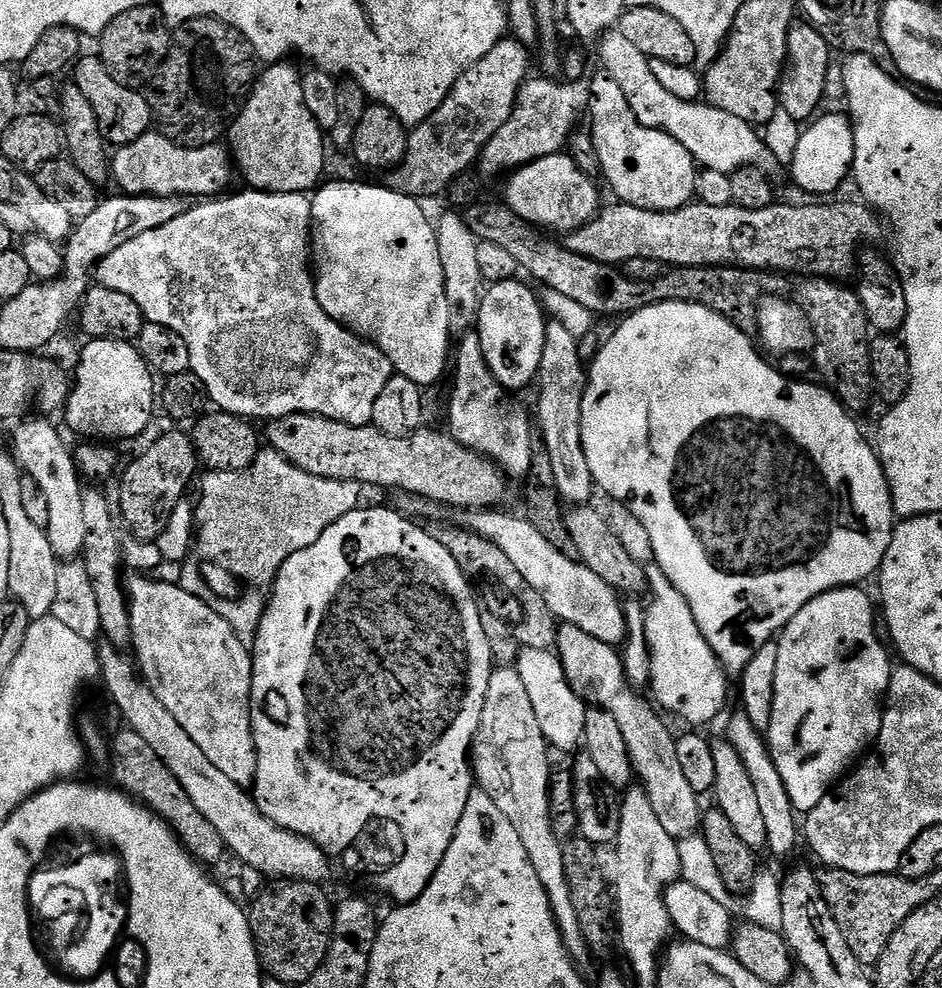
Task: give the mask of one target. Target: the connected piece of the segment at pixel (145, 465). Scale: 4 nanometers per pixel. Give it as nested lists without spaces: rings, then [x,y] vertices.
[[[168,432],[165,436],[160,436],[128,469],[124,472],[124,477],[120,480],[120,510],[118,512],[124,515],[126,523],[132,527],[131,535],[135,539],[155,542],[166,530],[168,514],[176,509],[176,505],[185,499],[184,491],[197,479],[196,468],[198,469],[198,457],[196,454],[196,445],[192,443],[192,437],[185,432]]]

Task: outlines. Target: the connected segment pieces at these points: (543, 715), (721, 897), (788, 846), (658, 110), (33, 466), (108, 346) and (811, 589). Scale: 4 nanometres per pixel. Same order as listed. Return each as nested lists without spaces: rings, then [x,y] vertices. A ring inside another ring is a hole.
[[[521,647],[520,657],[514,666],[530,693],[538,726],[542,726],[542,734],[548,739],[549,745],[553,749],[561,748],[564,752],[572,752],[576,747],[579,749],[586,730],[588,708],[584,697],[572,688],[559,655],[547,648]]]
[[[693,834],[681,837],[677,844],[679,846],[681,877],[688,884],[697,886],[698,890],[705,891],[710,898],[714,898],[716,902],[726,906],[731,914],[747,923],[763,926],[775,932],[781,930],[783,921],[781,890],[783,885],[779,875],[776,876],[772,871],[764,871],[763,869],[752,884],[750,893],[742,897],[729,891],[727,884],[722,880],[718,858],[710,850],[710,846],[707,846],[703,835]]]
[[[745,711],[737,712],[737,716],[728,724],[726,739],[729,744],[734,746],[734,750],[738,750],[738,754],[754,782],[754,791],[758,793],[758,806],[762,809],[762,819],[766,822],[767,851],[772,851],[776,856],[788,856],[795,850],[796,843],[801,843],[802,840],[798,813],[792,807],[790,794],[786,794],[782,774],[778,774],[778,766],[774,766],[772,753],[768,750],[768,741],[762,735],[761,729],[750,720]]]
[[[619,29],[606,32],[602,38],[603,44],[608,74],[612,80],[618,82],[619,88],[626,95],[627,104],[642,126],[670,133],[679,144],[686,146],[686,150],[701,169],[731,174],[737,168],[761,163],[766,145],[761,133],[755,132],[743,115],[713,108],[707,102],[683,100],[666,90],[666,86],[662,86],[662,82],[658,82],[658,78],[654,76],[652,61]]]
[[[25,419],[15,425],[16,433],[12,436],[14,455],[23,471],[46,494],[46,510],[50,510],[50,522],[47,526],[50,546],[54,550],[57,560],[67,562],[81,555],[86,542],[85,513],[82,510],[85,485],[80,485],[82,473],[76,466],[75,455],[68,452],[68,444],[60,437],[60,432],[51,424],[51,419]],[[25,423],[25,424],[24,424]]]
[[[126,340],[87,341],[89,344],[80,352],[80,365],[74,372],[74,383],[68,393],[68,402],[63,409],[62,417],[77,432],[92,442],[116,442],[112,440],[132,440],[140,436],[152,424],[152,411],[158,408],[158,384],[155,384],[154,373],[142,358],[135,343]]]
[[[675,300],[675,301],[674,301],[674,302],[666,302],[666,303],[665,303],[665,304],[651,304],[651,305],[650,305],[650,306],[646,306],[646,307],[645,307],[645,308],[639,308],[639,310],[637,310],[637,312],[633,312],[633,313],[631,313],[631,314],[629,314],[629,315],[627,315],[627,316],[625,316],[625,317],[623,317],[623,319],[621,319],[621,320],[620,320],[620,321],[619,321],[619,323],[617,323],[617,324],[620,324],[620,325],[618,325],[618,326],[617,326],[617,328],[616,328],[616,333],[614,333],[614,334],[613,334],[613,336],[612,336],[612,337],[610,337],[610,338],[609,338],[609,340],[608,340],[608,341],[606,341],[606,342],[605,342],[605,344],[604,344],[604,341],[603,341],[603,343],[601,343],[601,344],[600,344],[600,345],[599,345],[599,348],[598,348],[598,351],[597,351],[597,353],[596,353],[596,355],[595,355],[595,356],[593,356],[593,357],[591,357],[591,360],[590,360],[590,367],[589,367],[589,368],[588,368],[588,369],[587,369],[587,373],[588,373],[588,385],[587,385],[587,386],[586,386],[586,390],[585,390],[585,391],[584,391],[584,397],[583,397],[583,398],[582,398],[582,450],[586,450],[586,462],[590,462],[590,474],[591,474],[591,475],[592,475],[592,476],[593,476],[593,478],[594,478],[594,479],[595,479],[595,480],[596,480],[596,487],[597,487],[597,489],[599,489],[599,491],[600,491],[600,492],[601,492],[601,493],[602,493],[602,492],[603,492],[603,491],[604,491],[604,492],[609,492],[609,494],[610,494],[610,495],[612,495],[612,496],[613,496],[613,498],[614,498],[614,499],[616,499],[616,500],[621,500],[621,502],[622,502],[622,503],[624,503],[624,504],[628,504],[628,508],[629,508],[629,510],[630,510],[630,511],[629,511],[629,513],[632,513],[632,514],[633,514],[633,515],[635,515],[635,516],[638,516],[638,517],[639,517],[639,518],[641,518],[641,522],[642,522],[642,524],[644,524],[644,526],[646,526],[646,531],[647,531],[647,533],[649,533],[649,534],[650,534],[650,542],[652,542],[652,543],[653,543],[653,552],[654,552],[654,555],[655,555],[655,557],[656,557],[656,560],[657,560],[657,563],[658,563],[658,564],[659,564],[659,565],[660,565],[660,567],[661,567],[661,568],[662,568],[662,569],[663,569],[663,571],[664,571],[664,572],[665,572],[665,573],[667,573],[667,575],[668,575],[668,576],[669,576],[669,580],[670,580],[670,581],[671,581],[671,583],[672,583],[672,584],[673,584],[673,585],[675,585],[675,587],[676,587],[676,588],[677,588],[677,589],[679,589],[679,591],[680,591],[680,592],[681,592],[681,593],[683,593],[683,595],[684,595],[684,596],[685,596],[685,598],[686,598],[686,599],[687,599],[687,600],[688,600],[688,605],[689,605],[689,606],[690,606],[690,608],[691,608],[691,610],[692,610],[692,613],[693,613],[693,614],[694,614],[694,616],[695,616],[695,618],[696,618],[696,621],[697,621],[697,622],[698,622],[698,624],[699,624],[699,626],[700,626],[700,629],[701,629],[701,630],[702,630],[702,632],[703,632],[703,634],[704,634],[704,637],[705,637],[705,638],[706,638],[706,639],[708,639],[708,644],[709,644],[709,645],[711,645],[711,647],[712,647],[712,649],[713,649],[713,650],[714,650],[714,652],[715,652],[715,654],[716,654],[716,656],[717,656],[717,657],[719,657],[719,659],[720,659],[720,662],[721,662],[721,664],[723,664],[723,666],[724,666],[724,671],[725,671],[725,673],[727,673],[727,675],[728,675],[728,676],[729,676],[729,677],[732,677],[732,678],[740,678],[740,677],[742,677],[742,675],[743,675],[743,674],[744,674],[744,671],[745,671],[745,670],[747,670],[747,666],[749,666],[749,665],[750,665],[750,662],[751,662],[751,660],[752,660],[752,659],[753,659],[753,658],[754,658],[754,656],[755,656],[755,655],[756,655],[756,654],[758,654],[758,652],[759,652],[759,651],[760,651],[760,650],[762,650],[762,648],[763,648],[763,647],[764,647],[764,646],[766,646],[766,644],[767,644],[767,643],[768,643],[768,642],[769,642],[769,641],[771,641],[771,640],[772,640],[772,639],[773,639],[773,637],[775,637],[775,636],[776,636],[776,635],[777,635],[777,634],[779,634],[779,633],[781,633],[781,632],[783,632],[783,630],[784,630],[784,627],[786,627],[786,625],[788,625],[788,623],[790,623],[790,621],[792,621],[792,619],[793,619],[793,618],[794,618],[794,614],[798,614],[798,610],[802,610],[802,606],[806,606],[806,605],[807,605],[807,604],[808,604],[808,603],[810,603],[810,602],[811,602],[811,601],[812,601],[812,600],[813,600],[813,599],[814,599],[814,598],[818,598],[818,597],[819,597],[819,596],[820,596],[820,595],[822,595],[822,593],[824,593],[824,592],[833,592],[833,590],[834,590],[834,589],[836,589],[836,588],[842,588],[842,587],[845,587],[845,586],[860,586],[860,585],[863,585],[863,584],[864,584],[864,583],[865,583],[865,582],[864,582],[864,581],[863,581],[863,580],[864,580],[864,579],[866,579],[866,578],[867,578],[867,576],[872,576],[872,577],[875,577],[875,576],[876,576],[876,575],[877,575],[877,573],[879,573],[879,570],[880,570],[880,563],[881,563],[881,562],[882,562],[882,561],[884,561],[884,555],[885,555],[885,554],[886,554],[886,550],[887,550],[887,549],[888,549],[888,547],[889,547],[889,546],[890,546],[890,542],[891,542],[891,541],[892,541],[892,529],[893,529],[893,528],[895,528],[895,527],[896,527],[896,525],[897,525],[897,523],[898,523],[898,517],[897,517],[897,514],[896,514],[896,511],[894,511],[894,509],[893,509],[893,508],[892,508],[892,495],[891,495],[891,494],[890,494],[890,490],[889,490],[889,489],[888,489],[888,479],[887,479],[887,478],[886,478],[886,474],[885,474],[885,473],[884,473],[884,468],[883,468],[883,466],[881,466],[881,465],[880,465],[880,457],[879,457],[879,456],[877,456],[877,455],[876,455],[876,450],[875,450],[875,447],[873,447],[873,445],[872,445],[872,444],[871,444],[871,443],[870,443],[870,440],[869,440],[869,437],[868,437],[868,440],[867,440],[867,438],[866,438],[866,437],[864,437],[864,436],[863,436],[863,434],[862,434],[862,433],[860,433],[860,428],[859,428],[859,426],[858,426],[858,425],[856,425],[856,420],[857,420],[857,417],[856,417],[856,416],[855,416],[855,415],[853,415],[853,413],[851,413],[851,412],[849,412],[849,411],[848,411],[848,409],[847,409],[847,408],[845,408],[845,407],[844,407],[844,404],[843,404],[843,402],[842,402],[842,401],[841,401],[841,400],[840,400],[840,398],[839,398],[839,396],[837,396],[837,395],[836,395],[836,393],[835,393],[835,391],[833,391],[833,389],[832,389],[832,388],[831,388],[831,387],[828,387],[828,386],[825,386],[825,385],[824,385],[824,384],[823,384],[823,383],[820,383],[820,384],[821,384],[821,385],[820,385],[820,384],[803,384],[803,382],[802,382],[802,381],[800,381],[800,380],[787,380],[787,378],[786,378],[786,377],[784,377],[784,376],[783,376],[783,374],[782,374],[782,373],[780,373],[780,372],[775,372],[775,370],[774,370],[774,369],[772,369],[772,368],[771,368],[771,366],[770,366],[770,365],[768,365],[768,364],[767,364],[767,362],[766,362],[766,361],[764,361],[764,360],[763,360],[763,358],[762,358],[762,357],[760,357],[760,356],[759,356],[759,354],[758,354],[758,353],[756,353],[756,348],[757,348],[757,345],[756,345],[756,344],[755,344],[755,343],[754,343],[754,340],[753,340],[753,344],[754,344],[754,345],[752,345],[752,340],[751,340],[751,338],[750,338],[750,337],[748,337],[748,336],[747,336],[747,334],[746,334],[746,333],[744,333],[744,332],[743,332],[743,331],[744,331],[744,330],[745,330],[745,329],[744,329],[744,328],[743,328],[743,327],[741,327],[741,325],[739,325],[739,324],[732,324],[732,323],[731,323],[731,322],[729,322],[729,321],[728,321],[728,320],[727,320],[727,319],[726,319],[726,318],[722,318],[722,314],[718,314],[718,313],[717,313],[717,312],[715,312],[715,311],[714,311],[714,310],[710,310],[710,309],[709,309],[709,308],[707,308],[707,307],[706,307],[706,306],[702,306],[702,305],[701,305],[701,304],[687,304],[687,303],[686,303],[686,302],[682,302],[682,301],[681,301],[681,300]]]

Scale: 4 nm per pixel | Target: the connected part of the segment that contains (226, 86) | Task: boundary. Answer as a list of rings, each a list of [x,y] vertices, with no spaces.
[[[210,16],[179,25],[172,47],[146,92],[155,127],[174,143],[189,148],[217,143],[239,116],[258,79],[256,64],[252,43],[232,25]]]

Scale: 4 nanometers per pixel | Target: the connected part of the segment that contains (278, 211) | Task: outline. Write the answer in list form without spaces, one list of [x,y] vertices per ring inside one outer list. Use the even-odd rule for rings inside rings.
[[[243,190],[237,196],[221,195],[219,198],[208,198],[197,206],[189,207],[186,214],[174,218],[174,222],[166,222],[166,226],[158,226],[158,230],[149,230],[146,234],[138,234],[138,238],[126,242],[126,246],[118,246],[114,254],[101,261],[94,273],[99,287],[110,290],[122,290],[122,294],[130,294],[134,302],[142,310],[145,321],[150,324],[161,324],[186,338],[186,346],[190,346],[191,372],[208,388],[208,399],[219,411],[229,412],[235,416],[253,418],[252,416],[289,416],[299,412],[309,412],[315,416],[328,416],[338,422],[347,424],[372,424],[374,402],[378,402],[378,394],[386,387],[386,382],[394,374],[392,364],[387,356],[375,344],[359,337],[355,332],[339,324],[322,306],[316,297],[314,268],[310,263],[310,241],[312,238],[312,201],[302,192],[258,192]],[[224,345],[223,352],[214,352],[214,347]]]

